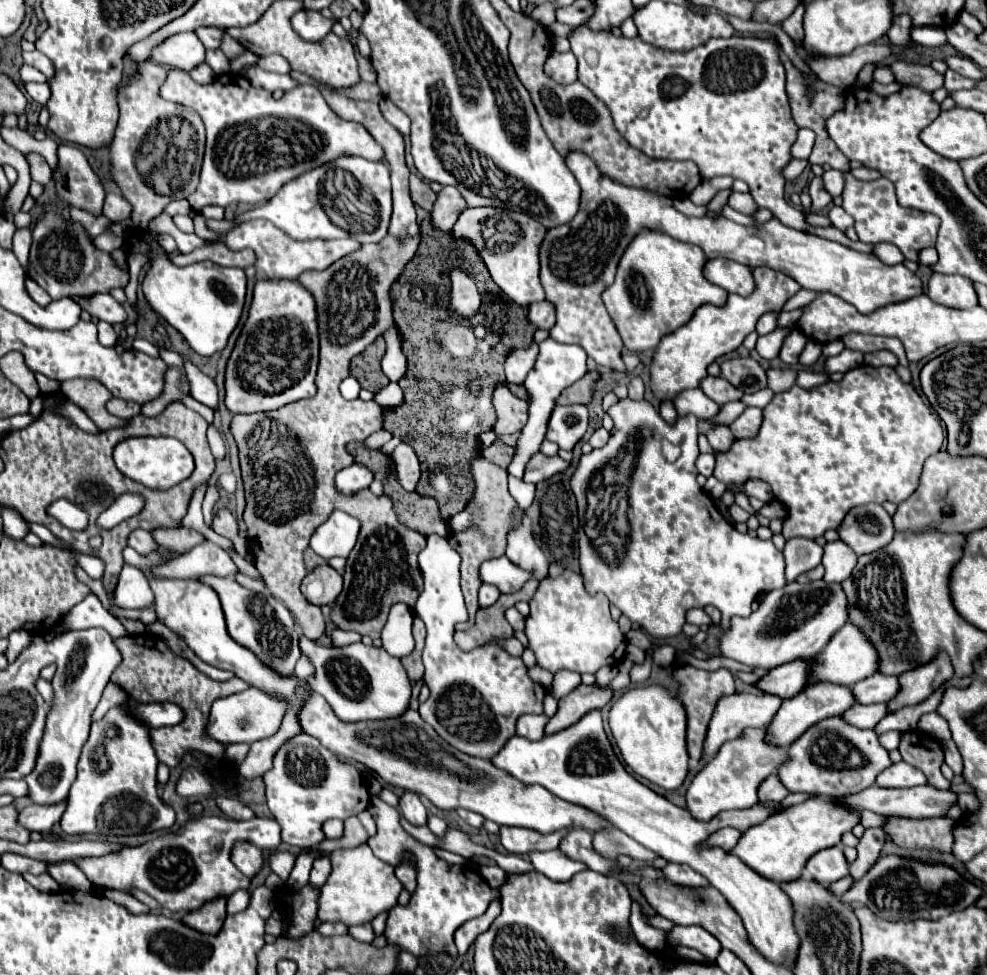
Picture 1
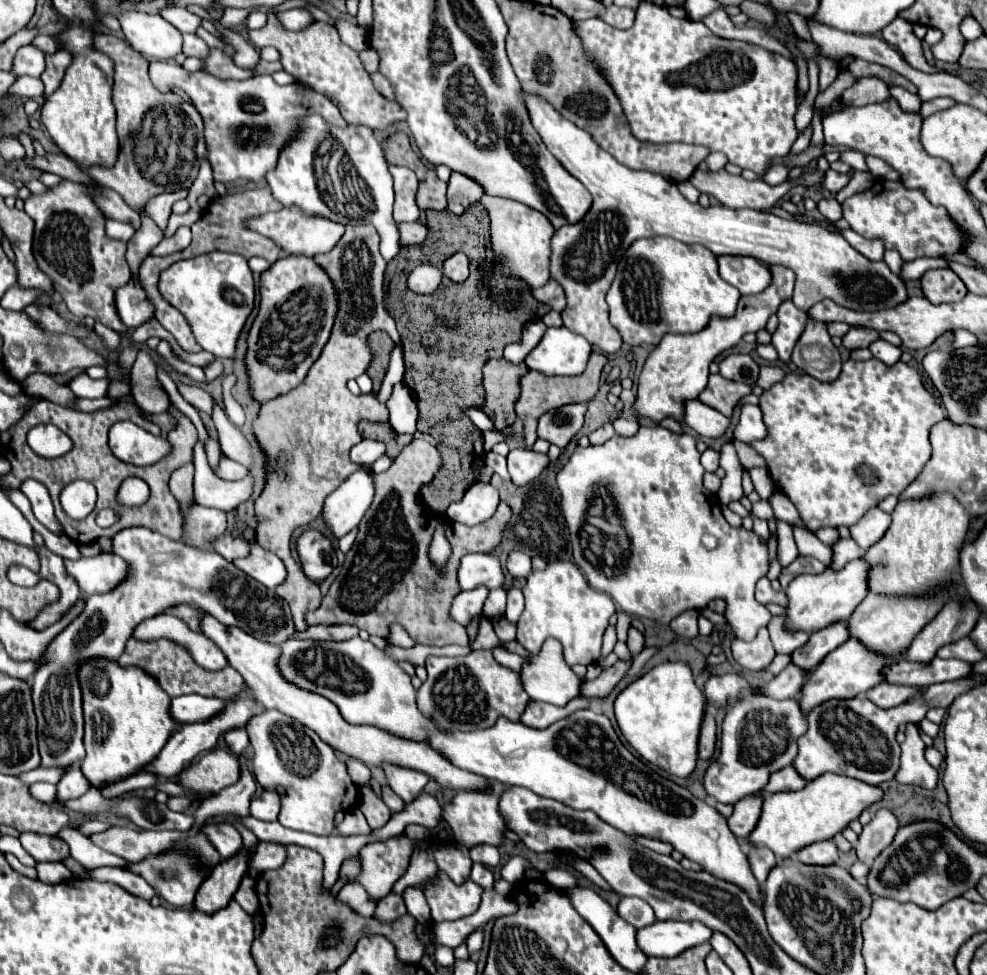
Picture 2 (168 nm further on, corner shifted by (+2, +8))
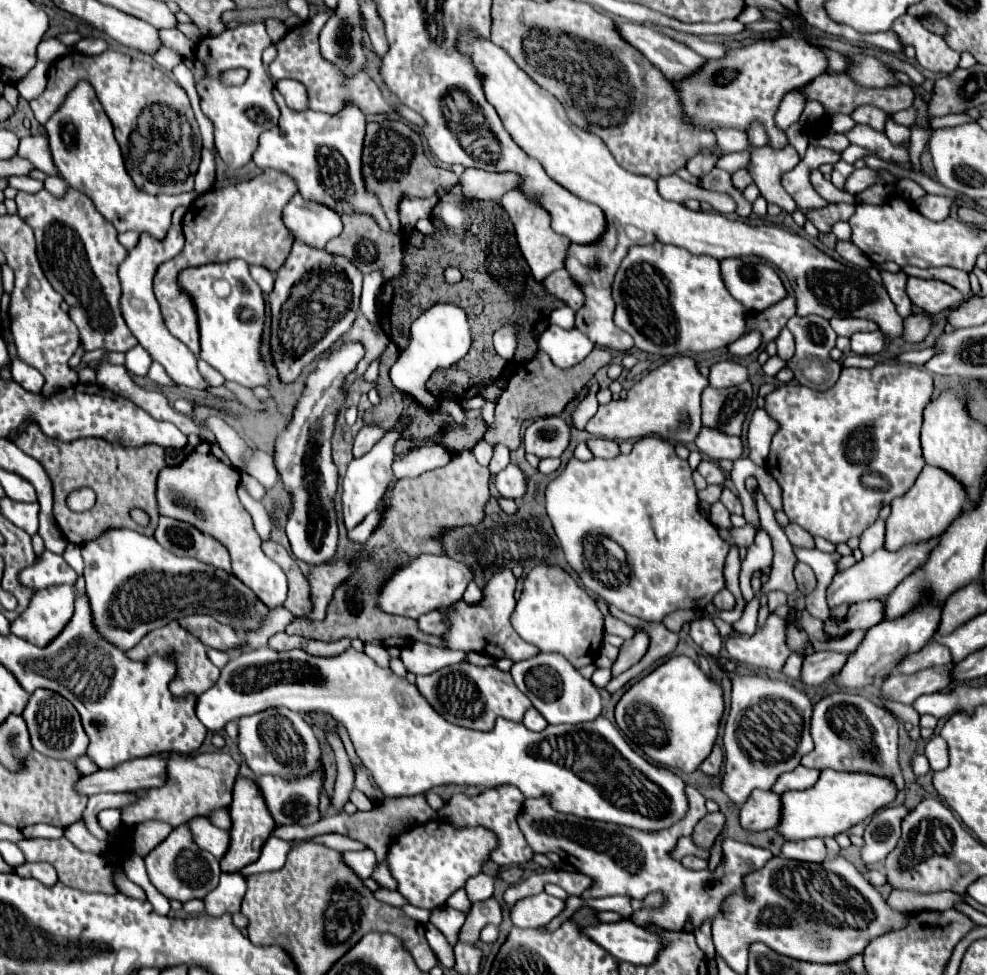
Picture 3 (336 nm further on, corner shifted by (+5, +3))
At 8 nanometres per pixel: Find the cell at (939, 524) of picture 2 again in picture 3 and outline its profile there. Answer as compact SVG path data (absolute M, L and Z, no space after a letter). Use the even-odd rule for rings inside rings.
M924 466L916 484L904 496L892 502L892 514L886 520L884 548L888 552L898 552L908 544L918 544L938 538L962 512L964 504L966 504L964 488L950 474L944 474L944 470L934 470L934 466Z

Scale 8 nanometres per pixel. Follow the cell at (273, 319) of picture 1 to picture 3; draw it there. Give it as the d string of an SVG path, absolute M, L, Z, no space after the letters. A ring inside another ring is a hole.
M294 242L290 256L276 272L274 290L268 294L272 312L270 352L282 382L294 382L304 366L310 366L352 326L360 306L360 290L362 274L346 258Z

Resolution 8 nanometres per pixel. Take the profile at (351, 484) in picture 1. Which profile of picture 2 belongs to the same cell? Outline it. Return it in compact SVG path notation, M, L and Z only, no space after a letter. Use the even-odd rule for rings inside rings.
M363 439L361 443L357 443L351 449L351 461L357 465L371 465L377 457L381 457L385 453L385 447L381 441L373 441L373 439Z

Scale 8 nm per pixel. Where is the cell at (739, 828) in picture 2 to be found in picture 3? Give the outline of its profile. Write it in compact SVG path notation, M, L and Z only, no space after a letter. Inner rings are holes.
M754 790L740 808L740 826L744 830L768 830L776 826L776 818L780 818L780 796L774 792Z

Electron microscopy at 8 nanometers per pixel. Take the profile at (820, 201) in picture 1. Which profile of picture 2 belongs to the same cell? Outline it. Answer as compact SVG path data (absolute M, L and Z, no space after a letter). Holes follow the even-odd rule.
M829 169L825 175L825 181L823 181L823 187L829 189L831 193L837 193L839 189L843 189L847 185L849 179L851 179L851 175L841 175L841 173L835 173L833 169Z

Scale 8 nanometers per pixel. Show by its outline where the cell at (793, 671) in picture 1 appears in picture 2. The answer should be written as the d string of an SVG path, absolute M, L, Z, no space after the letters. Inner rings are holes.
M837 621L835 625L827 625L827 629L819 629L811 635L807 645L799 647L793 653L793 663L799 665L801 669L813 669L817 667L827 653L837 649L841 643L849 639L849 629L847 621Z

